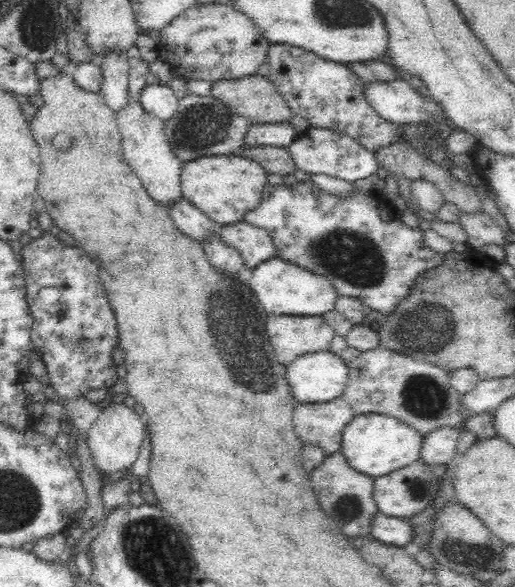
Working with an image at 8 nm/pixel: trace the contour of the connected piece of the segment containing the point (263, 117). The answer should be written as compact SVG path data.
M247 75L241 78L221 78L211 82L209 94L219 99L235 114L248 118L255 123L273 124L274 122L287 122L291 118L290 106L275 88L275 85L263 75Z

